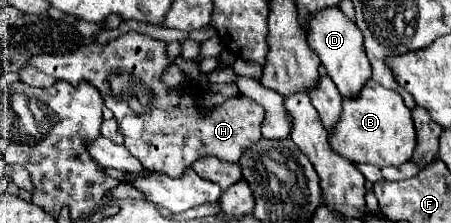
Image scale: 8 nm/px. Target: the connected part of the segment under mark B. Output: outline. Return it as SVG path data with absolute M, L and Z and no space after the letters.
M369 80L363 86L359 98L343 100L343 114L329 142L337 154L355 164L373 164L377 168L385 168L401 166L413 158L417 148L417 134L411 110L405 106L403 98L395 90Z

